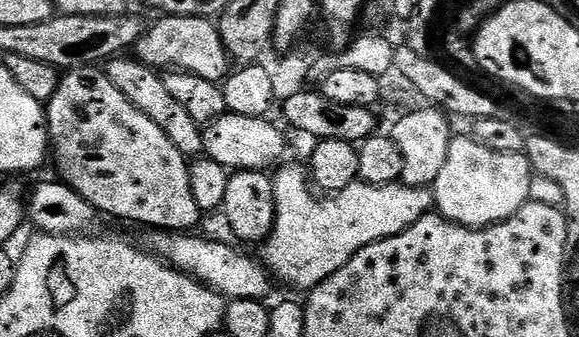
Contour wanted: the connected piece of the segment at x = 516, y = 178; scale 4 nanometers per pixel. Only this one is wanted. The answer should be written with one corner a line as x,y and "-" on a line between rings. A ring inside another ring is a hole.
455,136
445,166
433,185
435,206
438,213
450,222
476,228
495,226
506,218
512,218
529,201
532,175
526,153
497,152
470,136

